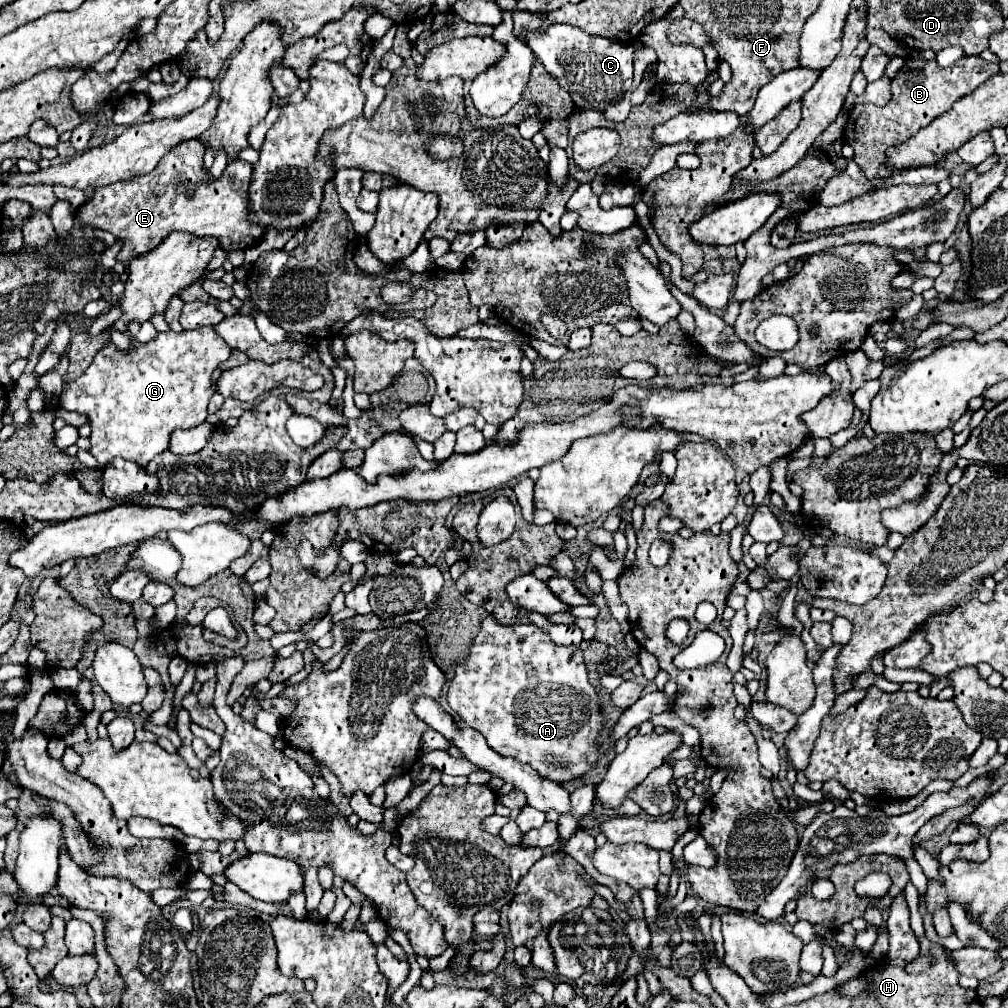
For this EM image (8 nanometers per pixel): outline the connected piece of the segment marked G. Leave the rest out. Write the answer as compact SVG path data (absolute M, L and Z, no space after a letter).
M200 327L194 331L182 331L182 333L158 333L156 341L150 343L138 343L132 341L134 349L130 353L120 353L114 343L108 343L92 361L92 365L84 371L84 375L76 381L70 381L64 385L60 395L60 407L68 411L76 411L80 415L90 417L92 425L92 449L90 453L96 457L96 461L106 467L110 459L122 457L126 461L134 461L142 467L150 463L156 455L168 449L170 433L174 429L190 429L206 421L206 407L210 397L214 395L212 387L212 371L224 363L232 349L226 345L224 339L220 339L214 333L214 327Z

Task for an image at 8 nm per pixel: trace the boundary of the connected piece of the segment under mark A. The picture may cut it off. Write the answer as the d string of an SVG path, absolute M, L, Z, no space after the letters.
M488 615L464 661L456 665L446 695L452 711L472 729L486 737L490 749L502 757L512 757L530 765L544 779L566 783L582 777L598 763L600 733L604 731L602 701L596 687L588 681L584 653L576 645L556 645L550 635L536 625L502 625Z

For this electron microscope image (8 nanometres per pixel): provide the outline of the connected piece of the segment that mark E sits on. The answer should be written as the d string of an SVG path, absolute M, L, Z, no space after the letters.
M190 139L166 153L152 173L98 187L94 199L76 211L76 223L82 229L102 229L116 235L122 241L118 261L150 253L172 231L184 231L194 237L216 237L224 251L248 249L264 235L264 227L252 225L246 219L250 177L252 165L234 159L226 165L220 179L214 179L204 167L204 143Z

